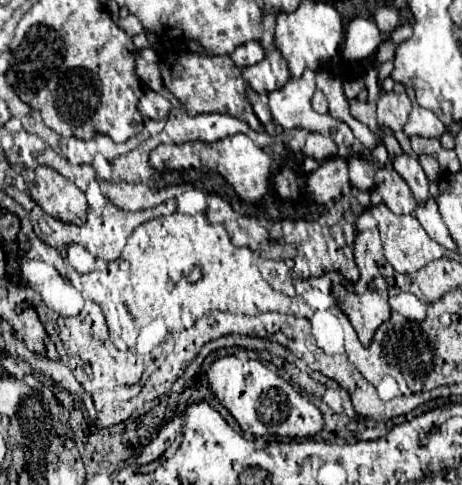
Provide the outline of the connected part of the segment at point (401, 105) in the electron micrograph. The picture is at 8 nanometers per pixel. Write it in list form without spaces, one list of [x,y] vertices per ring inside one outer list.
[[[381,92],[377,100],[377,122],[381,128],[389,128],[393,132],[403,130],[407,116],[411,112],[411,100],[407,94],[397,92]]]

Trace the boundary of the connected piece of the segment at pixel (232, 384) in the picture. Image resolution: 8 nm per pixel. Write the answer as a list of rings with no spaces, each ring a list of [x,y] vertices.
[[[225,356],[207,370],[207,380],[211,392],[233,414],[243,432],[255,436],[277,434],[287,438],[307,438],[315,436],[323,428],[321,410],[305,396],[295,392],[293,386],[285,382],[277,372],[269,370],[257,360],[239,360],[237,356]]]

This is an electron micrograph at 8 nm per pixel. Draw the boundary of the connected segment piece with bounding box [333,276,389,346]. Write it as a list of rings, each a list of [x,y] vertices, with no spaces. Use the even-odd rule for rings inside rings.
[[[377,276],[365,294],[349,292],[341,284],[333,284],[333,294],[337,306],[351,320],[359,340],[363,346],[369,346],[379,324],[389,320],[389,304],[387,304],[387,282],[383,276]]]

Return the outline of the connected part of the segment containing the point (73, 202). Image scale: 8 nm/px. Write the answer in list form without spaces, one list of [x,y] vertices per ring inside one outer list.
[[[49,166],[35,168],[31,196],[43,212],[63,222],[83,224],[87,218],[85,194],[71,180],[67,180]]]

